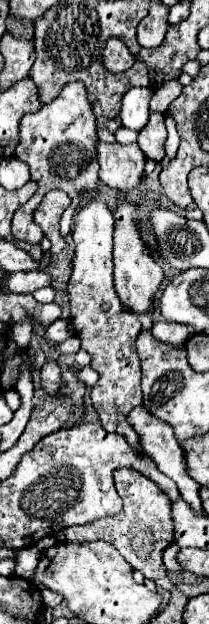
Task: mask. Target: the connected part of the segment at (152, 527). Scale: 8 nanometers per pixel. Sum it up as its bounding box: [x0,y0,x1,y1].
[65,468,173,590]

